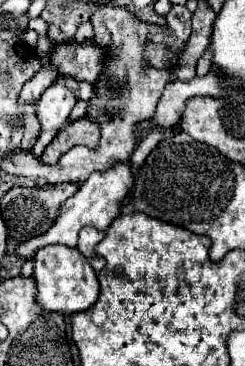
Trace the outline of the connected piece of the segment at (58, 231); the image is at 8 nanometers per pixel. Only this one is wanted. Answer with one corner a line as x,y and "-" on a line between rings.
117,162
105,172
93,172
81,184
77,194
73,194
73,198
69,198
69,202
65,202
65,206
61,208
61,218
57,218
55,226
51,226
43,236
37,236
37,238
31,238
25,244
19,244
17,256
21,260
31,260
35,250
39,250
43,246
49,246
49,244
65,244
65,246
75,248
77,246
77,234
83,226
95,226
97,230
105,230
119,216
121,202
127,198
127,194
133,188
135,176
133,176
129,166
131,166
129,162

